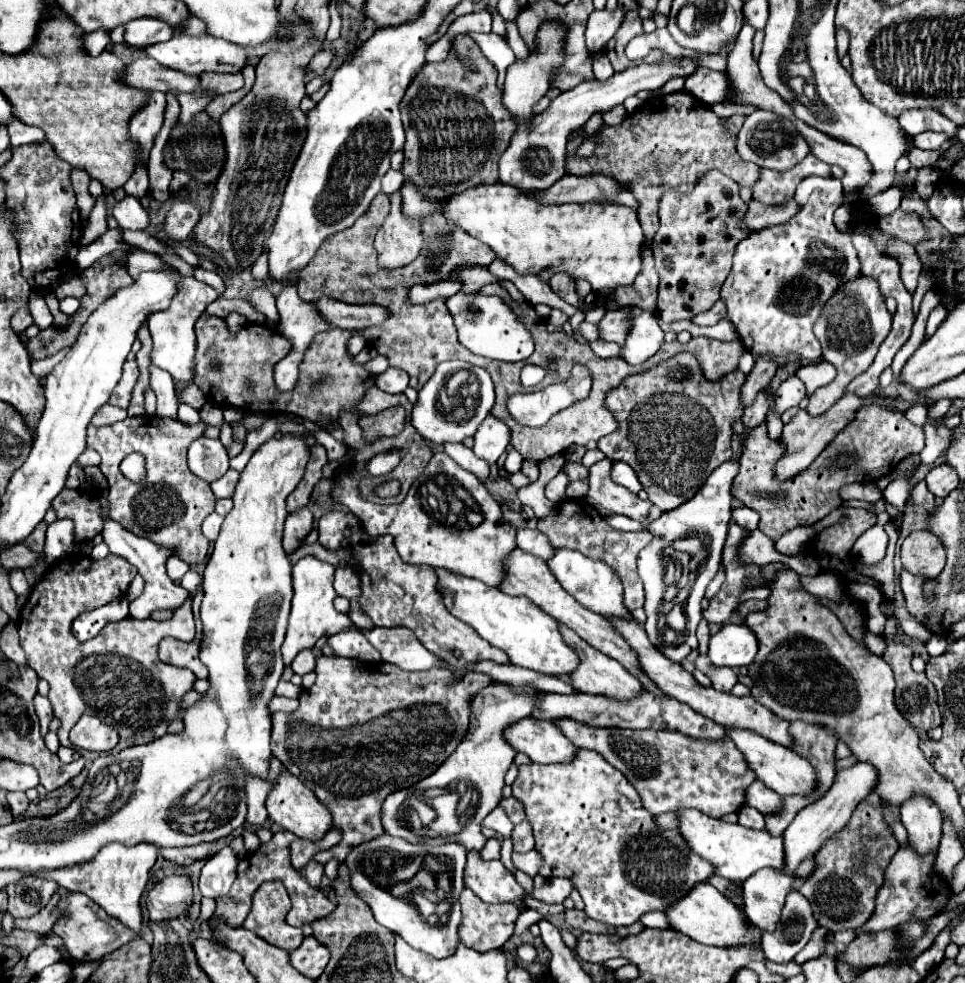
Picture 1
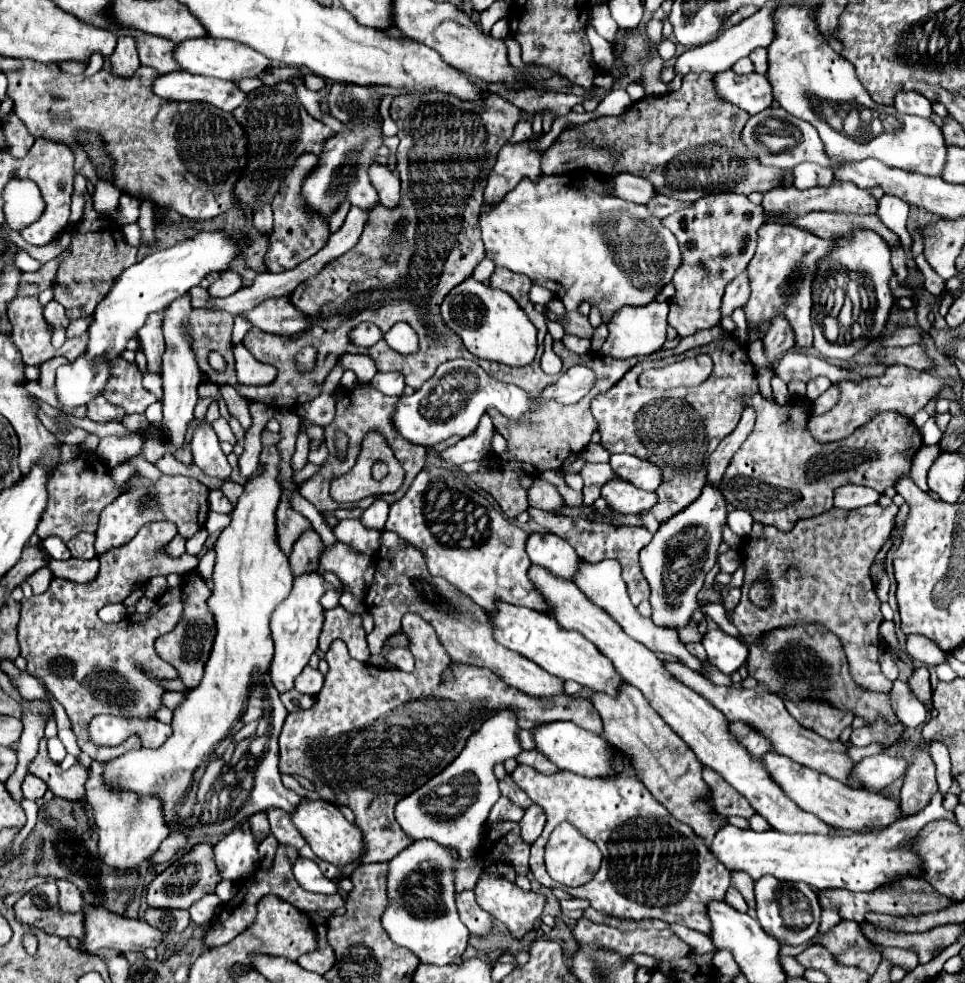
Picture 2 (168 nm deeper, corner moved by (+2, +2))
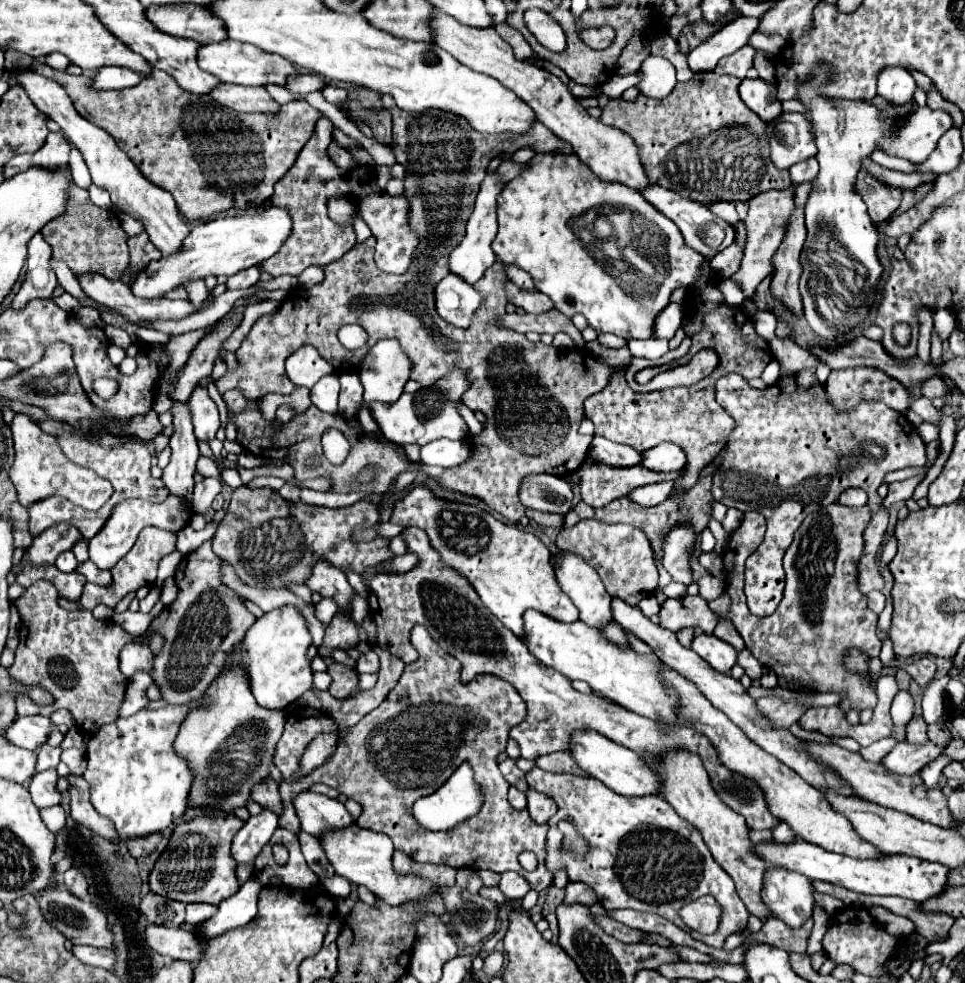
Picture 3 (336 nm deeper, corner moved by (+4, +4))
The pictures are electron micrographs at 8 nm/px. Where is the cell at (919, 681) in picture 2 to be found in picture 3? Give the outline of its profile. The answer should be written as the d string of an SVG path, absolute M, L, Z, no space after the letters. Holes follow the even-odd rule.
M923 657L923 659L915 661L915 663L909 663L909 665L905 667L905 671L923 687L923 685L927 685L927 683L933 679L933 675L935 675L935 661L929 659L929 657Z

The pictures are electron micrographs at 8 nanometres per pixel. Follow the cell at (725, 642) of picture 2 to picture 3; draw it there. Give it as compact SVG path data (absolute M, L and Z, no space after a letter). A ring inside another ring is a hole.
M697 635L691 643L691 649L719 673L729 673L737 661L737 651L715 635Z

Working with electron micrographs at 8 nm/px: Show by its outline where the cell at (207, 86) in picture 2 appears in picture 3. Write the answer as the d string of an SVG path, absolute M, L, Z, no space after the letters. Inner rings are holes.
M223 83L211 93L211 97L217 103L239 113L277 115L281 111L281 105L271 99L265 87L243 87L243 85Z

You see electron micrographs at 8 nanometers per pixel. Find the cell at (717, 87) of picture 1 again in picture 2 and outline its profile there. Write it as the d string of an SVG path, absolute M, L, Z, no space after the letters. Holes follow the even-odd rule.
M723 71L713 75L713 87L719 99L729 101L751 115L767 109L773 103L771 85L767 77L759 73L737 75L733 71Z

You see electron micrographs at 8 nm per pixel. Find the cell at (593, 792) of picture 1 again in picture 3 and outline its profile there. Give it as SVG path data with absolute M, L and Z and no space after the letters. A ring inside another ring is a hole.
M539 767L527 773L527 783L529 787L551 795L559 805L559 811L549 821L549 871L555 873L557 869L565 867L569 879L587 883L607 911L649 911L683 929L683 921L679 917L681 905L703 895L713 895L723 907L721 925L715 935L699 935L687 927L687 933L693 939L699 939L711 947L723 947L729 935L741 933L747 927L749 911L739 899L733 879L715 863L701 833L683 817L679 817L663 797L623 797L611 791L607 785L599 783L595 777L551 773ZM563 819L573 823L581 837L589 843L589 851L585 855L561 851L563 835L557 823Z

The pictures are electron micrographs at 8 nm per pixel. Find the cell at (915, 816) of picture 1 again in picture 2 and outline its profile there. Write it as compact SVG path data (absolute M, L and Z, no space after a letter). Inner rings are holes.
M917 749L913 765L905 773L899 805L905 815L913 815L923 809L925 803L929 803L929 797L937 793L937 781L935 781L935 765L929 757L927 749Z

